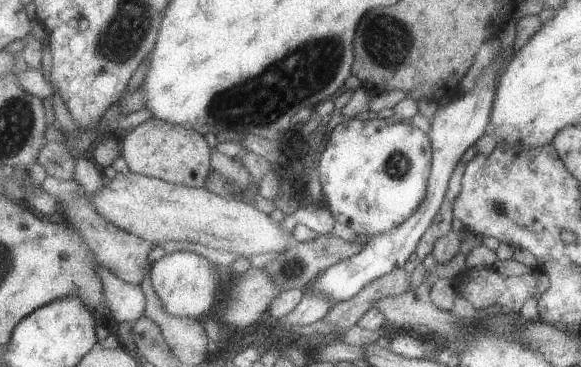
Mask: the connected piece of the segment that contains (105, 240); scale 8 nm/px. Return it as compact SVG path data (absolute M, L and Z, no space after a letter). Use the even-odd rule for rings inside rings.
M49 175L48 180L42 185L44 191L47 191L52 197L57 198L61 205L60 211L68 219L68 223L84 235L86 241L92 247L92 250L98 256L98 262L106 268L113 270L116 276L120 276L130 284L142 285L148 270L152 266L150 254L157 247L155 242L142 238L137 234L121 229L116 223L110 222L104 215L96 210L92 204L92 199L84 187L76 180L67 181L55 176Z

